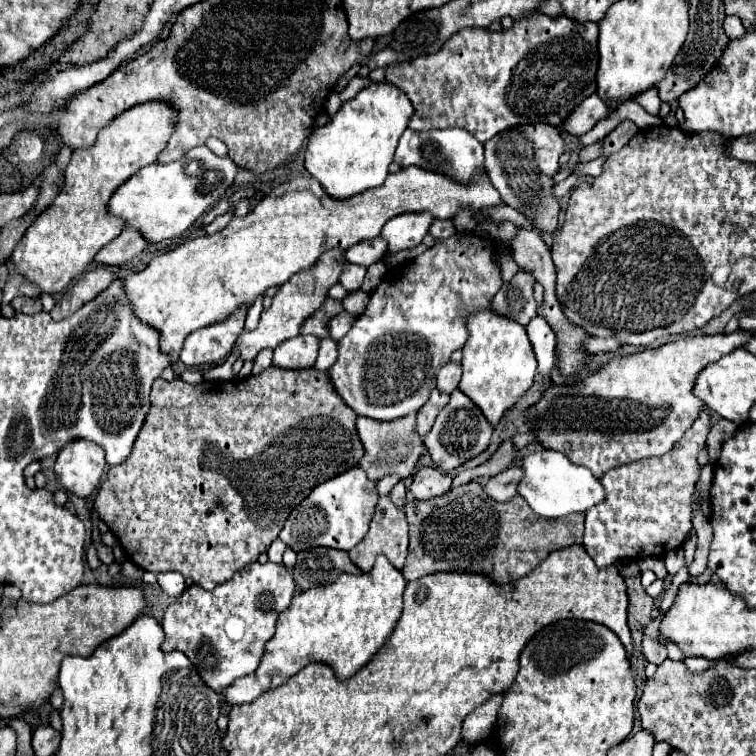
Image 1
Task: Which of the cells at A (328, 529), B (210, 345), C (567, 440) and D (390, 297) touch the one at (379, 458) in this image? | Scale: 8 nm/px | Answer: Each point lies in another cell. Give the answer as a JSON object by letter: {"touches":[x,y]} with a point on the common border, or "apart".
{"A":{"touches":[367,473]},"B":"apart","C":"apart","D":{"touches":[386,420]}}

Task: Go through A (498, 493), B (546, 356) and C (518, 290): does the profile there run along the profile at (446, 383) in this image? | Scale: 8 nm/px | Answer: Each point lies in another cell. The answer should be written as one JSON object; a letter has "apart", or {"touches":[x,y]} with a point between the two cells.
{"A":"apart","B":"apart","C":"apart"}

